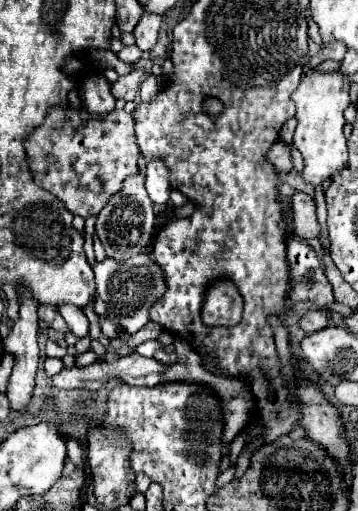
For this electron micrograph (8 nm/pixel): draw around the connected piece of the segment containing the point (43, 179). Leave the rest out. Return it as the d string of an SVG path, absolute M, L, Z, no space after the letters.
M70 104L50 106L44 122L24 138L24 150L36 184L62 200L68 212L82 218L98 216L110 196L122 190L124 180L138 172L134 120L126 110L92 116Z

